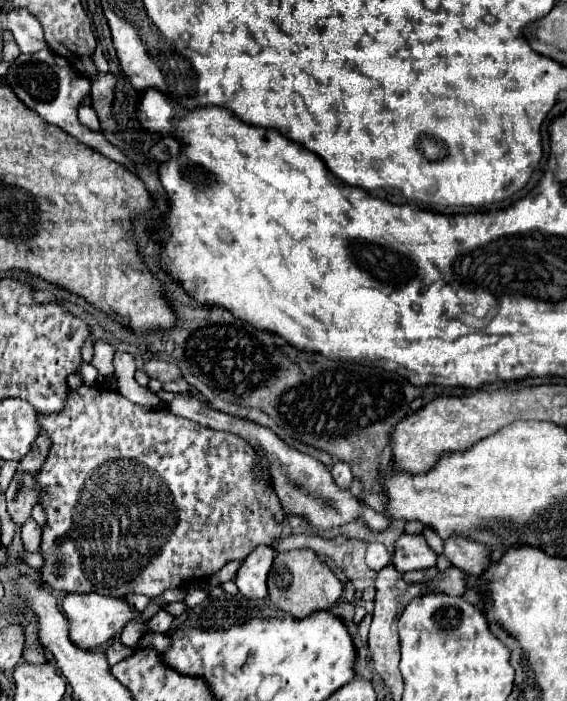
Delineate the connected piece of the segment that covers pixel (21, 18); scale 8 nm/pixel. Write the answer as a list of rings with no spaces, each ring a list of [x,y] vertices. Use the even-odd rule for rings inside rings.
[[[10,10],[10,14],[6,14],[4,28],[14,34],[20,50],[26,54],[46,46],[42,26],[28,10]]]

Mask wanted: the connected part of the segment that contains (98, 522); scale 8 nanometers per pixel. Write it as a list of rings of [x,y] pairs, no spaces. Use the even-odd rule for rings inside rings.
[[[82,386],[78,390],[68,390],[66,410],[58,414],[48,414],[48,416],[40,414],[40,422],[42,422],[42,432],[50,434],[52,438],[52,450],[42,470],[34,476],[44,490],[42,506],[48,518],[48,524],[42,530],[42,546],[40,546],[40,554],[44,556],[42,580],[54,590],[96,592],[96,594],[114,596],[114,598],[124,598],[126,594],[134,592],[134,594],[144,594],[148,598],[154,598],[168,588],[178,588],[194,580],[204,580],[210,574],[218,572],[230,560],[244,560],[256,546],[260,544],[270,546],[282,534],[284,512],[282,512],[282,506],[278,504],[280,500],[266,484],[266,480],[258,480],[254,476],[254,460],[256,460],[254,448],[240,436],[200,426],[198,422],[190,422],[188,418],[178,418],[168,410],[160,410],[160,408],[148,410],[140,404],[130,402],[110,386]]]

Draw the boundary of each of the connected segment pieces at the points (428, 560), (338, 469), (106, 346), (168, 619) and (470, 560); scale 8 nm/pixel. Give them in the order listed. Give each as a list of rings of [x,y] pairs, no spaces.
[[[402,534],[394,544],[392,564],[402,574],[410,570],[424,570],[424,568],[436,566],[436,554],[428,548],[424,536]]]
[[[338,462],[336,466],[330,468],[330,472],[332,472],[332,478],[334,478],[334,482],[338,484],[338,488],[346,490],[346,488],[350,486],[350,482],[352,482],[352,472],[350,472],[350,466],[348,466],[346,462]]]
[[[98,338],[98,340],[94,340],[94,366],[100,370],[100,374],[102,376],[110,376],[112,372],[114,372],[114,362],[112,362],[112,358],[114,358],[114,348],[110,346],[110,342],[108,340],[104,340],[104,338]]]
[[[160,610],[154,618],[150,618],[150,630],[152,632],[168,632],[170,630],[170,626],[172,626],[172,620],[174,620],[174,616],[170,616],[168,612],[164,612],[164,610]]]
[[[452,536],[444,542],[444,556],[452,562],[452,566],[476,578],[480,578],[490,566],[490,550],[460,536]]]

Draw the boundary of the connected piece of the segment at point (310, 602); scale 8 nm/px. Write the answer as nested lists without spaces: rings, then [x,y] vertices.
[[[290,550],[280,552],[268,574],[268,596],[272,604],[294,618],[306,618],[318,610],[330,610],[342,596],[342,582],[338,576],[316,558],[312,550]]]

